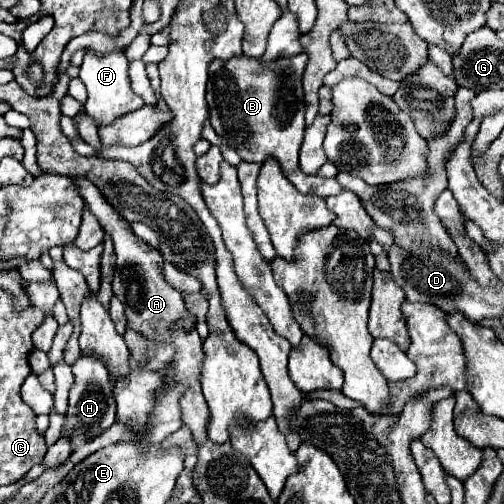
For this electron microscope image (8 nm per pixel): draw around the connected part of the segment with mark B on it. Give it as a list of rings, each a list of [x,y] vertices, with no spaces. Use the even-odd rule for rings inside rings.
[[[295,54],[287,58],[277,58],[273,62],[261,62],[261,58],[233,56],[229,60],[215,60],[209,66],[209,86],[207,86],[207,104],[211,112],[211,124],[215,132],[239,152],[247,162],[263,162],[265,158],[277,158],[281,170],[295,172],[299,170],[299,148],[305,132],[305,100],[303,100],[303,70],[309,56]]]

